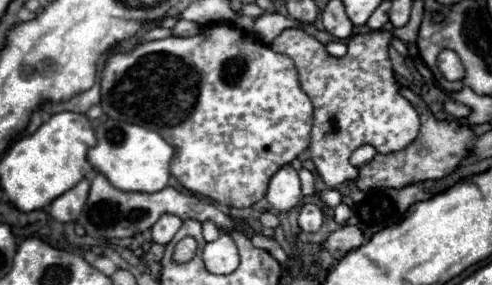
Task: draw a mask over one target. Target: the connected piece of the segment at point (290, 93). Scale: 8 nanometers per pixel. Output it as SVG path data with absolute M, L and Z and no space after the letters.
M208 24L202 28L200 34L196 36L188 36L188 38L178 38L178 36L170 36L164 40L154 40L154 42L142 42L138 44L134 50L130 52L116 52L106 60L106 66L102 70L102 80L100 80L100 88L102 88L102 110L104 114L108 114L114 120L122 120L122 122L132 122L138 126L144 126L148 130L158 132L168 144L172 144L176 148L176 154L172 158L170 164L170 172L172 176L192 194L200 194L206 196L218 204L224 206L234 206L234 208L246 208L252 206L256 202L260 202L266 196L268 190L268 182L270 178L286 164L290 164L302 150L306 150L308 146L308 138L310 138L310 128L312 128L312 102L308 98L308 94L302 90L300 86L300 78L298 78L298 70L296 64L290 56L286 54L276 54L272 52L268 46L260 46L258 52L248 52L246 50L246 34L230 24Z

